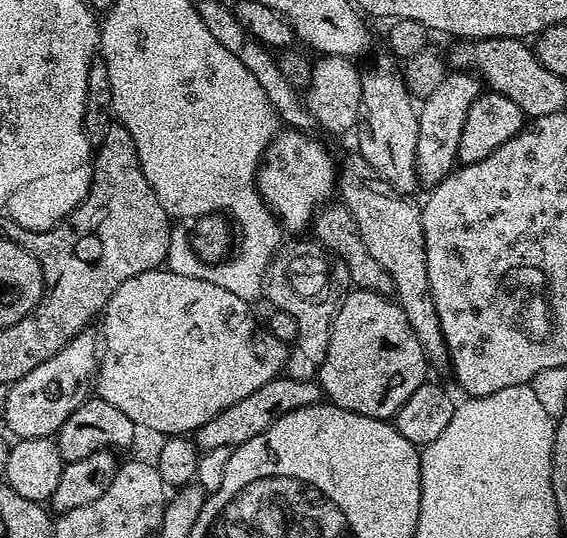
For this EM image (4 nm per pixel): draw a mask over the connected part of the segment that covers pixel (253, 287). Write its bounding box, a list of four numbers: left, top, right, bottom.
[204,202,284,303]

